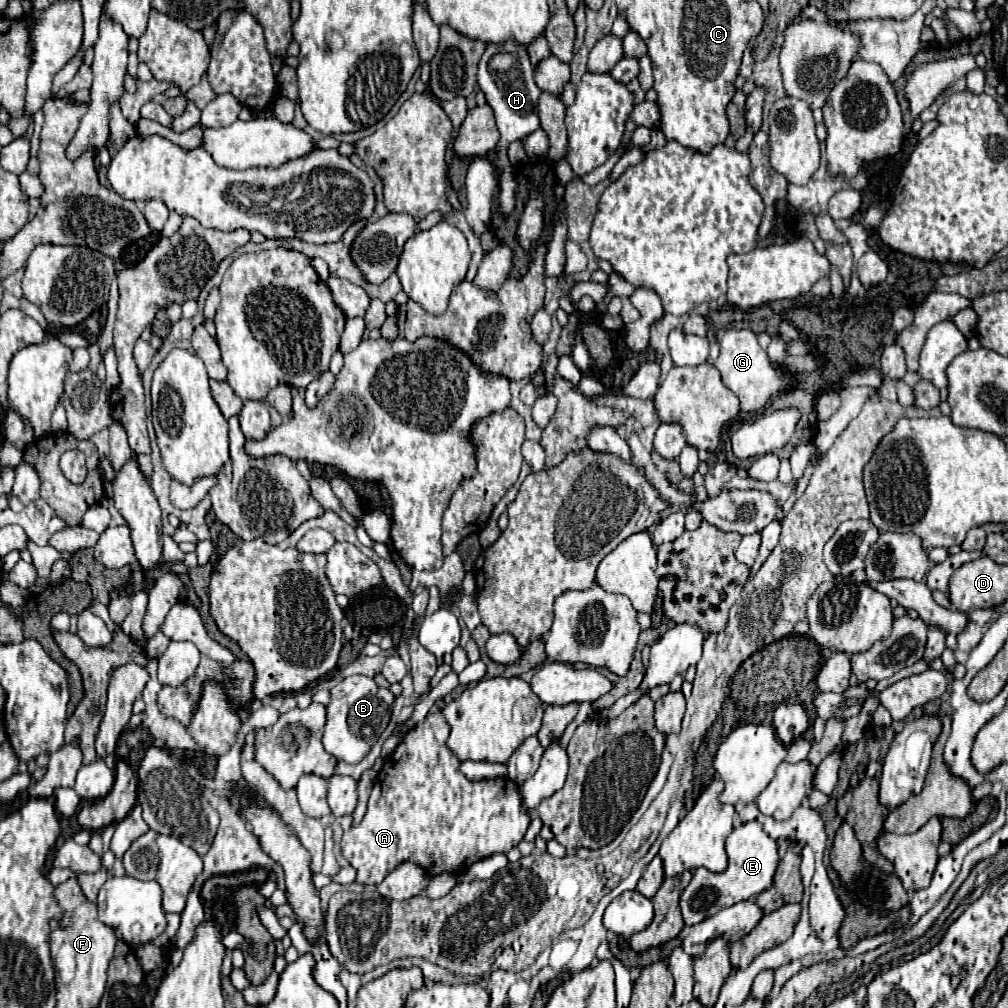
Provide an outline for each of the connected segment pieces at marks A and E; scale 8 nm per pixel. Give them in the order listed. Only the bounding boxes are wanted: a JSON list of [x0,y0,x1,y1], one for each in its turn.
[[342,713,532,885],[680,821,778,925]]

